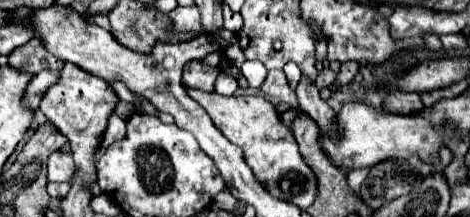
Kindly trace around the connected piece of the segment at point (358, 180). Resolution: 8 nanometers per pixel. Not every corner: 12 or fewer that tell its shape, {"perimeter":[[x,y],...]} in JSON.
{"perimeter":[[368,170],[348,172],[348,184],[354,192],[360,192],[360,184]]}

